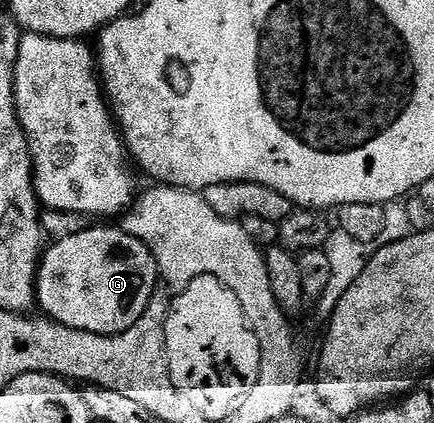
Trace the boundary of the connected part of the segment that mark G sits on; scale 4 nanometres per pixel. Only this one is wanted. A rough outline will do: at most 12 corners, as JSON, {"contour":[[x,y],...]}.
{"contour":[[87,226],[54,241],[38,307],[98,336],[145,314],[159,267],[145,242]]}

